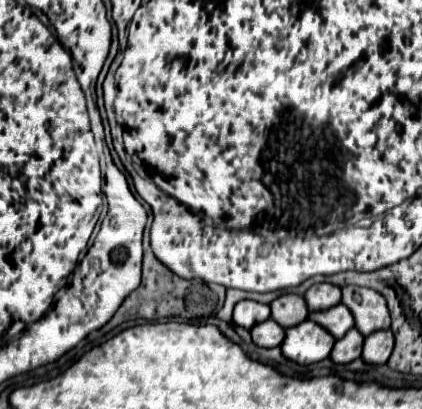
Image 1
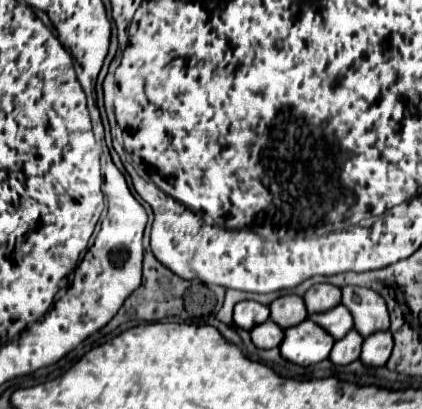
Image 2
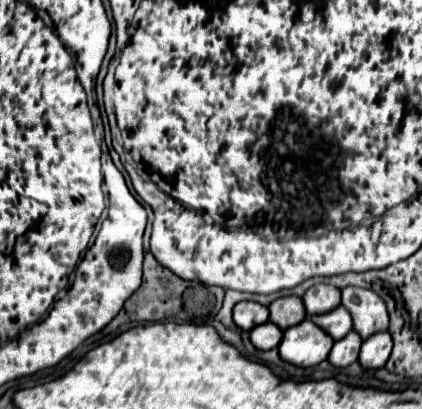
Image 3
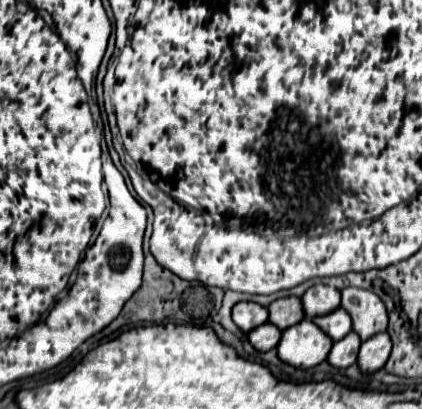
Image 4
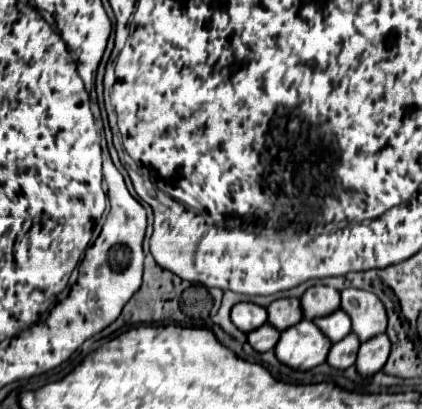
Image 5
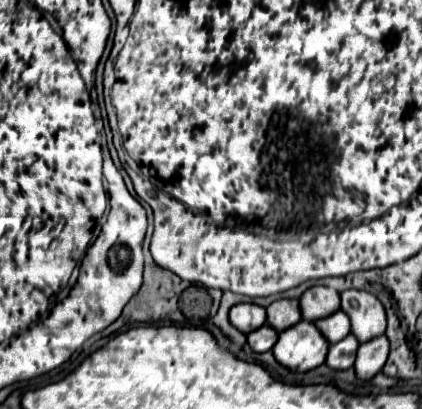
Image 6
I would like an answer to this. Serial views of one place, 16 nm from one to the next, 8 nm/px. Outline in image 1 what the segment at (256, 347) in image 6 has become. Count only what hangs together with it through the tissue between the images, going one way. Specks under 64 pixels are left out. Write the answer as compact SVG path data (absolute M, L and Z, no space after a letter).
M272 318L270 320L264 320L260 324L256 324L252 330L252 340L262 346L262 348L274 348L274 346L280 346L284 336L286 336L286 330L274 322Z

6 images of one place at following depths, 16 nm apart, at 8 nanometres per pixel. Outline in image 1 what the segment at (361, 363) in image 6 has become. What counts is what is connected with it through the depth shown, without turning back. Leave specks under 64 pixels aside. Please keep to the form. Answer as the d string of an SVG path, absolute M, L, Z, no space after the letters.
M378 330L366 338L362 358L366 362L372 362L372 364L384 364L384 362L388 362L392 348L394 348L392 330Z

